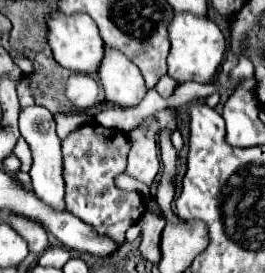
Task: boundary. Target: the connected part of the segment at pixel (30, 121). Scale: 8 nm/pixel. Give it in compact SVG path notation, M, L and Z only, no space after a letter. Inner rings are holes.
M27 106L19 112L19 130L33 152L33 166L29 170L29 176L31 176L35 194L39 194L39 198L43 198L47 206L51 204L53 210L57 208L59 212L63 212L65 210L65 202L63 202L65 186L63 186L63 166L61 166L61 154L59 154L61 140L55 134L53 114L43 106Z

